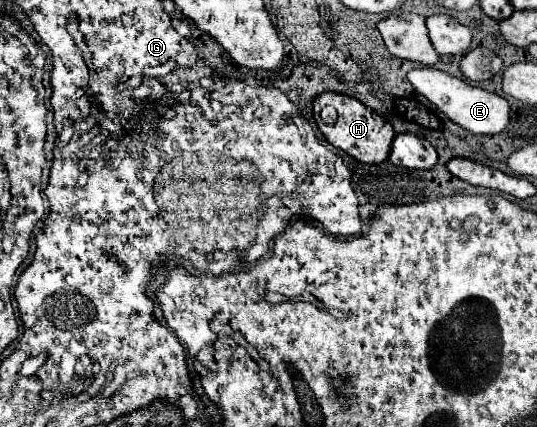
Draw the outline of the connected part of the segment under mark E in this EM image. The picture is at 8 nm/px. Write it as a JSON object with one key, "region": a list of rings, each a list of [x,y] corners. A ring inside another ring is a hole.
{"region":[[[419,67],[407,73],[407,79],[415,87],[417,93],[427,97],[441,113],[445,113],[451,121],[467,129],[469,133],[479,135],[495,135],[501,133],[511,119],[511,105],[505,97],[491,93],[479,85],[469,85],[459,77],[453,77],[449,73],[443,73],[435,67]]]}

